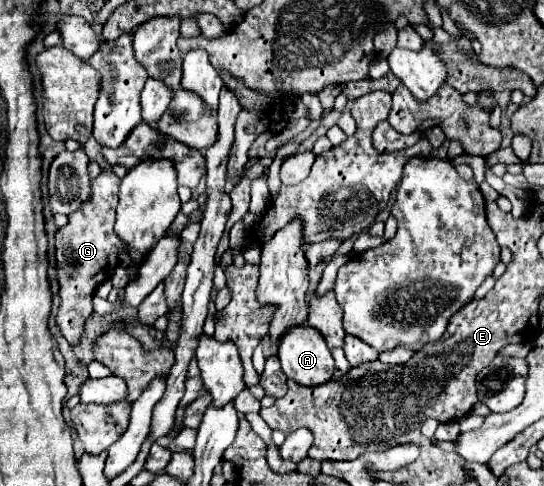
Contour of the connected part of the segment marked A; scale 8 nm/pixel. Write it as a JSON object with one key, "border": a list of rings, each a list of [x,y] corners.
{"border":[[[307,324],[289,328],[289,332],[285,332],[285,336],[281,336],[281,340],[277,342],[277,358],[281,360],[281,368],[287,374],[287,378],[291,378],[303,386],[319,386],[323,382],[331,380],[333,370],[335,370],[333,356],[325,344],[325,338],[321,336],[321,332],[317,332],[315,328],[309,328]]]}

